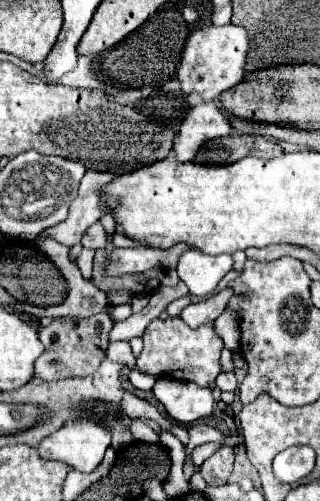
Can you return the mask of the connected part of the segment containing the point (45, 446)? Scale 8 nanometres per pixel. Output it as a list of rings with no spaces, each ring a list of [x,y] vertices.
[[[73,418],[73,420],[67,420],[57,432],[43,438],[43,442],[39,444],[39,454],[45,460],[59,460],[69,464],[75,470],[91,472],[103,460],[103,454],[109,448],[109,444],[111,444],[111,430],[105,428],[105,424],[87,420],[87,418]]]

